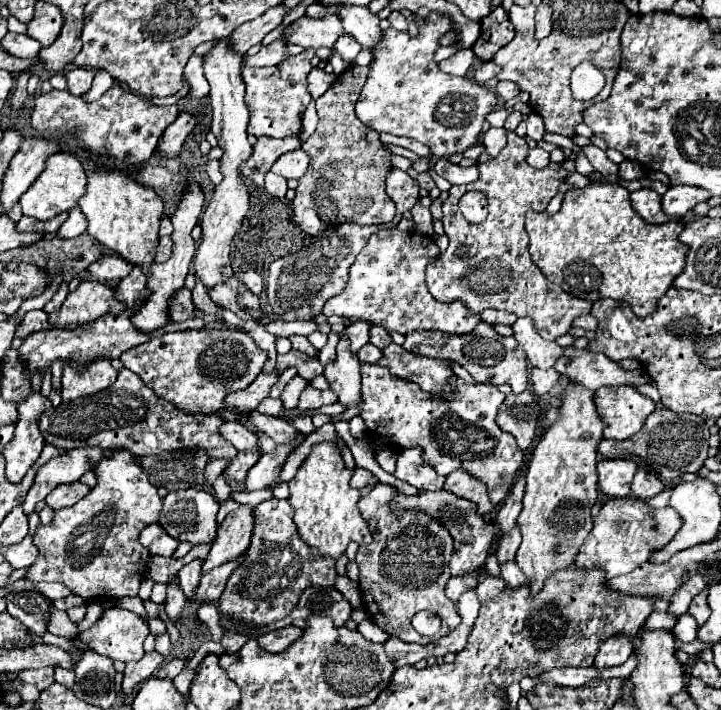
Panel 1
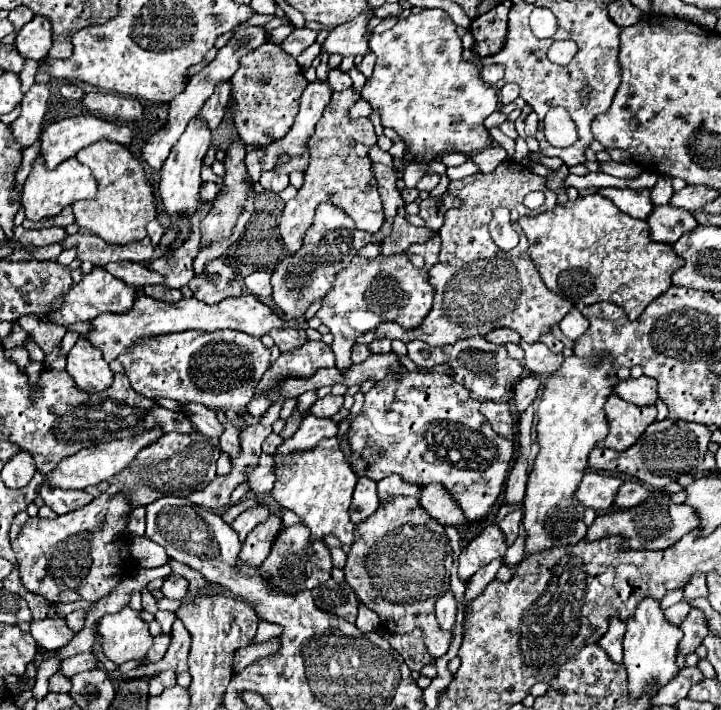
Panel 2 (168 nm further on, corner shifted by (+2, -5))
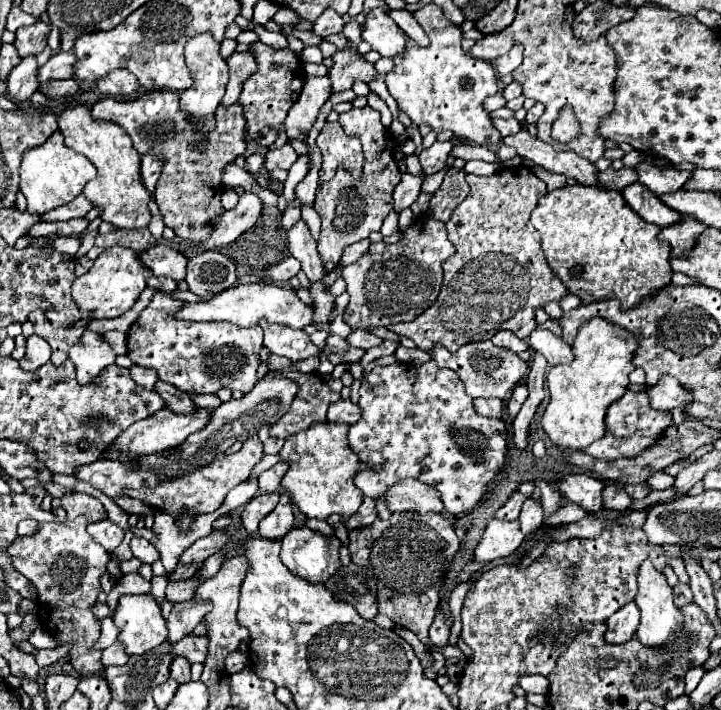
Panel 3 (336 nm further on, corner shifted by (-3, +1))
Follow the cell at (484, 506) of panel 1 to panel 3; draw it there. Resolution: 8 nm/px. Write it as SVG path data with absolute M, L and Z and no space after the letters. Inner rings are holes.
M414 478L400 480L398 484L390 486L382 498L386 500L388 510L402 512L402 510L414 510L414 512L444 512L442 502L438 502L438 494L430 490L424 482L416 482Z

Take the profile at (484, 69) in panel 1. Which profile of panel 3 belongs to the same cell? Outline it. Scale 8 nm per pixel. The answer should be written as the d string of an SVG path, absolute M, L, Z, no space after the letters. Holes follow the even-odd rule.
M514 42L510 52L506 52L504 56L500 56L498 60L494 60L494 68L498 70L498 74L510 74L516 70L516 66L522 62L522 44Z

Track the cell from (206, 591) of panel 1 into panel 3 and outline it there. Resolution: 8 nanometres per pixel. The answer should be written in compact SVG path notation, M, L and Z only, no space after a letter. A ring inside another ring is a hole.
M290 494L280 496L280 504L260 522L258 534L268 540L280 540L286 532L292 530L294 514L292 514L292 498Z

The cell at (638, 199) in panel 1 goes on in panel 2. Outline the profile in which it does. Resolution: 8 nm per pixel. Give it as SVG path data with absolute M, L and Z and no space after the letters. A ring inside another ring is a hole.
M665 204L665 206L653 208L653 212L647 218L647 224L651 228L651 238L655 242L675 244L675 240L681 234L685 234L697 226L697 220L689 212Z

